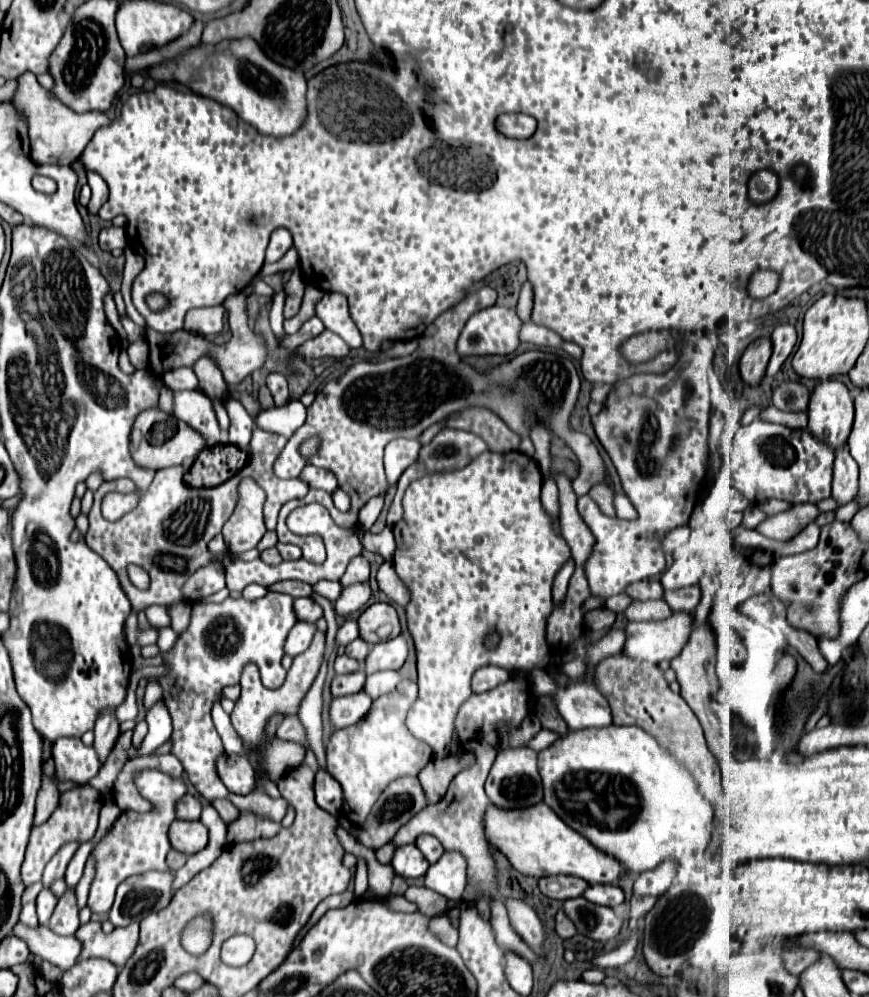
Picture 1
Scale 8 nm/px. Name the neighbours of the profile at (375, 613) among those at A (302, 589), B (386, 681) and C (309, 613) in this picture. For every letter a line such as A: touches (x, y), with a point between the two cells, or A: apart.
A: apart
B: apart
C: apart

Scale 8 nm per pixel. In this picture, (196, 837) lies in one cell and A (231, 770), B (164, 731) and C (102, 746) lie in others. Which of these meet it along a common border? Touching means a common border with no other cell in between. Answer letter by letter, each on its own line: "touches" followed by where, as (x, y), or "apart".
A: apart
B: apart
C: apart

